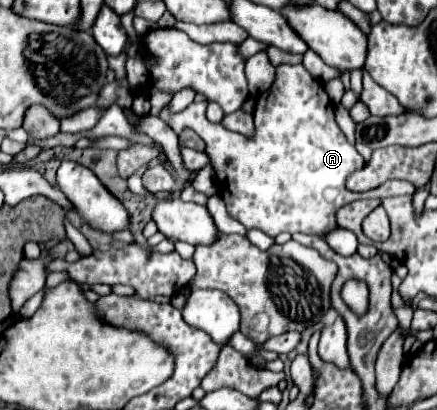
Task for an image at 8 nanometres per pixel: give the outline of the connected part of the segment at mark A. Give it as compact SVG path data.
M284 63L276 67L274 85L256 101L256 133L252 139L228 131L218 123L210 123L206 119L206 101L202 99L196 99L188 109L174 115L164 107L160 119L176 133L180 133L182 127L190 127L200 135L206 143L204 153L210 157L216 175L222 175L218 181L220 197L224 199L228 213L246 229L260 229L270 237L276 237L282 231L324 235L338 227L334 215L338 207L350 201L416 193L416 185L408 181L386 181L364 193L346 191L346 177L358 171L364 159L336 125L334 107L324 85L314 79L302 63Z

